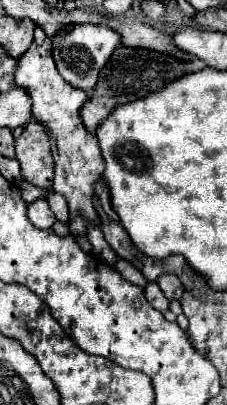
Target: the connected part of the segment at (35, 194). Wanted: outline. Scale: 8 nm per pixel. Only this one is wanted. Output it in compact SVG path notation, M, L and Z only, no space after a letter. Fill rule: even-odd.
M22 182L20 190L22 190L22 198L24 198L28 204L30 204L32 200L36 200L36 198L46 198L46 194L40 192L40 188L36 188L36 186L32 186L32 184L24 184L24 182Z

